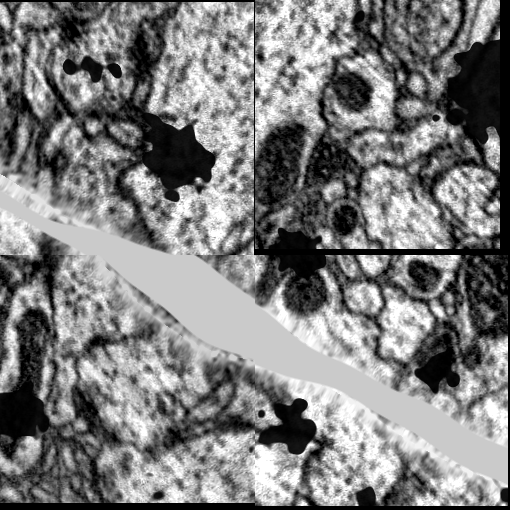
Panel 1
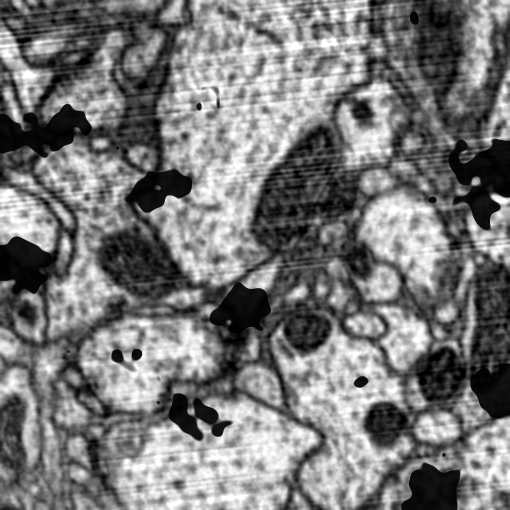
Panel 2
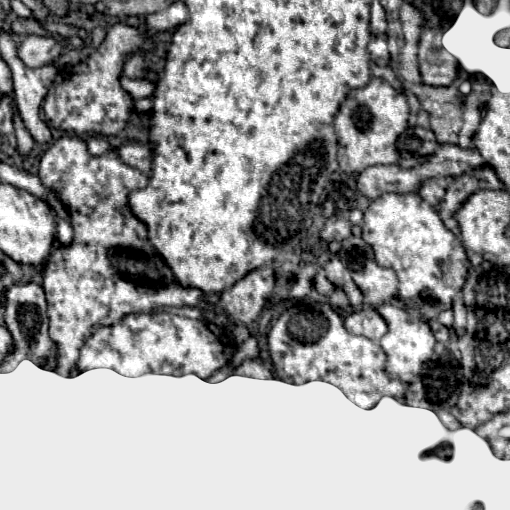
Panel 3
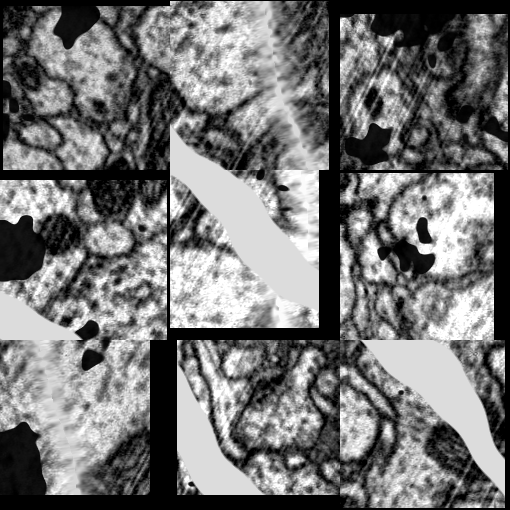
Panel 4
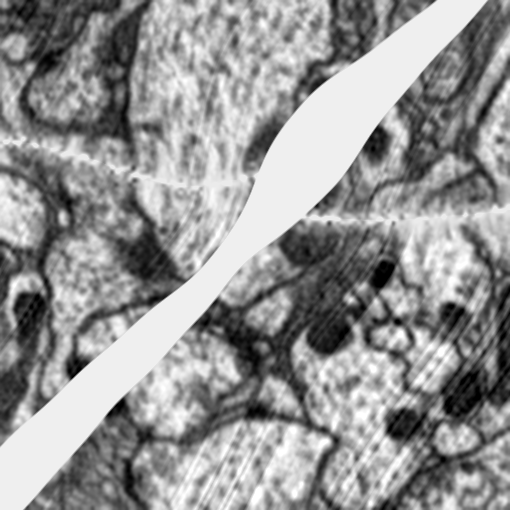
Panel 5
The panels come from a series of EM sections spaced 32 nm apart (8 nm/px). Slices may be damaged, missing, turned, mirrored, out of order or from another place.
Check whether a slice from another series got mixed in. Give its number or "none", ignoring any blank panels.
none

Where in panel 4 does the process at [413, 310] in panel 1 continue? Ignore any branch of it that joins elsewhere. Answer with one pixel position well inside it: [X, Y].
[83, 151]

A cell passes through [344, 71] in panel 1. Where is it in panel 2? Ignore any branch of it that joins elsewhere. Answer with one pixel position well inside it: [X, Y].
[369, 117]

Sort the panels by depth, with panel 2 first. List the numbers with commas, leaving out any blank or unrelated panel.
2, 4, 3, 5, 1

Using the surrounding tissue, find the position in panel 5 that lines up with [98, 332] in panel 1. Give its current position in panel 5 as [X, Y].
[97, 306]

